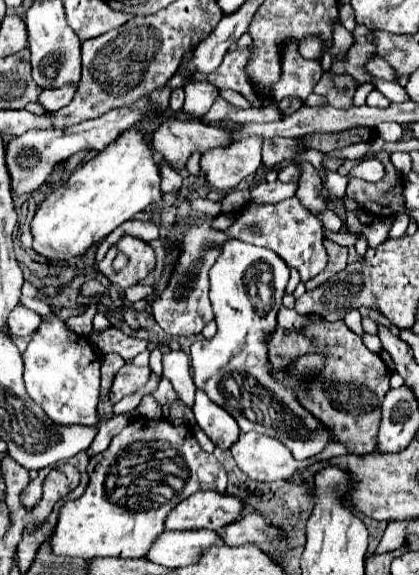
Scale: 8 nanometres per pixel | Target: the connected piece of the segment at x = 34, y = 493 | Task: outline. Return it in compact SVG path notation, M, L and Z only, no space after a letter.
M50 466L39 470L39 477L33 479L33 481L29 481L29 485L21 491L21 497L19 497L19 499L21 499L21 503L23 503L25 507L35 505L35 503L41 501L41 483L43 483L45 475L48 475L50 470Z

